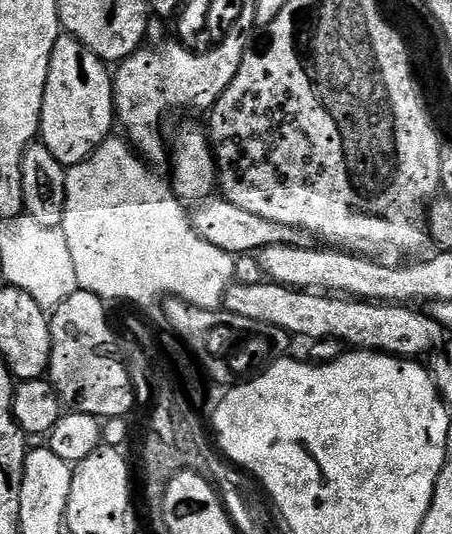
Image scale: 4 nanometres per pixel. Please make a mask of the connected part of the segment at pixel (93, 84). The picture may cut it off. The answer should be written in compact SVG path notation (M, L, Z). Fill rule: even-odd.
M62 33L55 41L55 49L51 49L51 65L47 69L47 85L43 93L43 109L41 110L40 142L51 149L55 161L64 167L79 165L88 157L102 141L110 138L109 131L115 127L115 112L113 109L113 76L104 59L87 45L68 33Z

